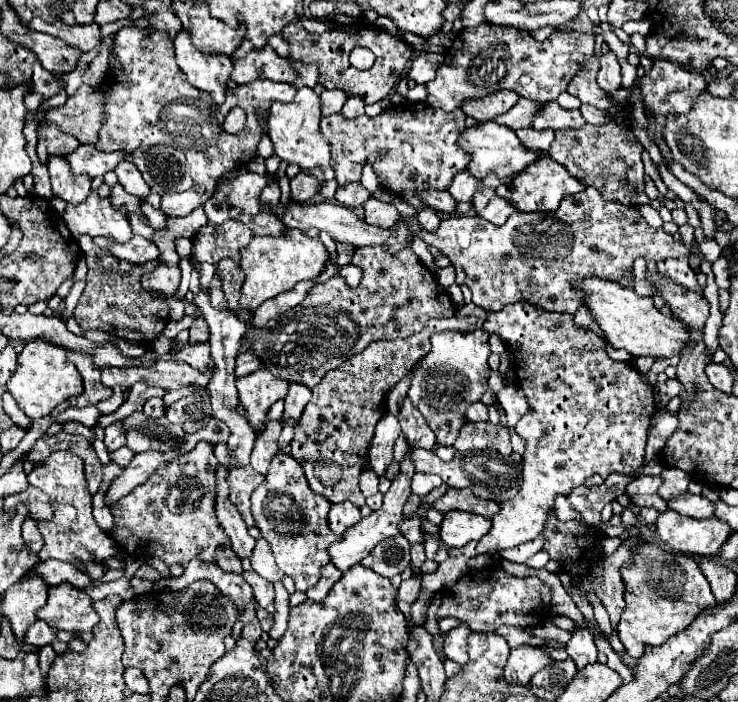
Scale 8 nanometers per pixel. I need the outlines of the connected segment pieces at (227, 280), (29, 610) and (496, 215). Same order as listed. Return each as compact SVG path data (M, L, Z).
M221 259L217 265L217 275L223 283L223 293L229 303L229 311L235 313L237 317L243 315L243 309L239 307L239 297L241 297L241 287L245 281L245 273L233 259Z
M27 573L17 585L11 585L3 599L1 599L1 611L11 621L15 637L23 641L25 629L33 625L35 611L41 609L47 601L47 583L37 573Z
M493 197L493 199L487 203L487 207L485 207L483 211L479 211L477 215L494 225L502 226L511 213L515 213L515 211L513 211L513 205L509 205L507 201L501 201L501 197Z

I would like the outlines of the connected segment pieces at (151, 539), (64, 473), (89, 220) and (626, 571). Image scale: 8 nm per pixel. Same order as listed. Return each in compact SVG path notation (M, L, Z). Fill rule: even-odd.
M201 443L191 453L185 453L167 466L160 466L143 485L133 489L121 499L111 515L115 519L115 531L111 539L135 557L159 557L165 565L187 565L193 557L201 561L215 561L221 569L241 573L241 561L231 549L229 537L223 533L215 517L215 477L213 469L217 459L213 455L213 443ZM183 483L183 499L167 499L173 487Z
M65 451L51 453L41 465L37 465L29 473L29 483L43 489L51 497L51 505L53 505L53 519L37 523L39 533L43 535L45 541L43 549L39 551L39 557L43 561L81 559L83 563L91 563L91 553L95 553L97 561L117 555L117 545L97 527L91 515L91 493L87 491L83 461L77 455Z
M91 191L87 201L79 205L67 204L61 217L73 237L105 235L117 243L125 243L133 237L127 217L113 207L111 199L101 199L97 191Z
M655 531L651 537L641 537L641 545L633 551L637 553L633 553L635 557L631 563L621 567L627 605L617 623L617 633L625 653L637 659L645 653L645 645L663 645L673 633L685 629L701 613L701 609L709 609L717 601L713 601L709 583L695 559L665 547Z

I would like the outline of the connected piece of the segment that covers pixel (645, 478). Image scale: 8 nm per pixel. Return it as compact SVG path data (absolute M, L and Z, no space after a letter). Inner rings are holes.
M641 475L639 479L635 479L635 481L631 481L627 485L627 493L629 495L633 495L633 493L641 493L641 495L645 495L645 493L657 493L657 489L661 487L661 483L663 483L661 475Z

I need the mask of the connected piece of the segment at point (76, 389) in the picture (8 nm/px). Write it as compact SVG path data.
M33 339L27 341L23 351L17 355L17 369L7 381L7 389L25 415L29 415L31 419L39 419L51 415L51 411L59 403L79 395L83 391L83 381L77 367L71 361L67 361L65 349L45 339Z

